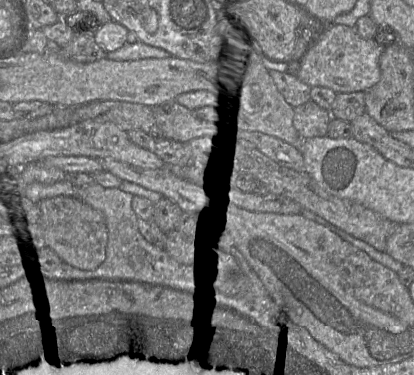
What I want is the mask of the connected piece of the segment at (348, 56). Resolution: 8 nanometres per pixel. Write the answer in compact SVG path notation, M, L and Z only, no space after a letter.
M330 23L312 41L307 51L299 56L297 77L310 87L322 86L335 93L365 91L381 77L379 58L386 46L374 39L364 39L355 27Z

